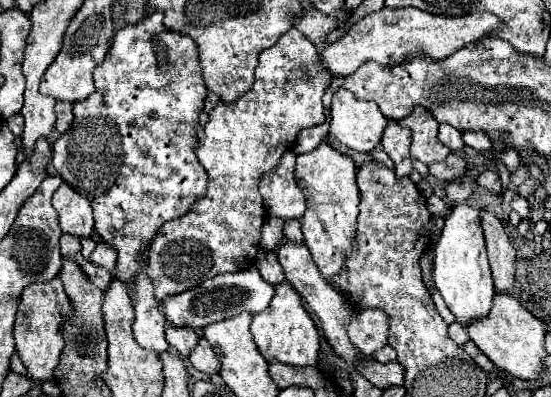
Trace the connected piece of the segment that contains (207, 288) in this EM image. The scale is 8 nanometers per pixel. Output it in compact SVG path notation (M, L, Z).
M248 266L248 268L236 270L236 272L226 272L226 274L218 274L214 278L208 278L206 282L198 284L192 290L166 298L162 306L164 306L164 316L174 326L190 326L194 330L200 330L212 322L234 318L240 312L260 314L262 310L266 310L272 296L274 296L274 286L260 276L256 266Z

